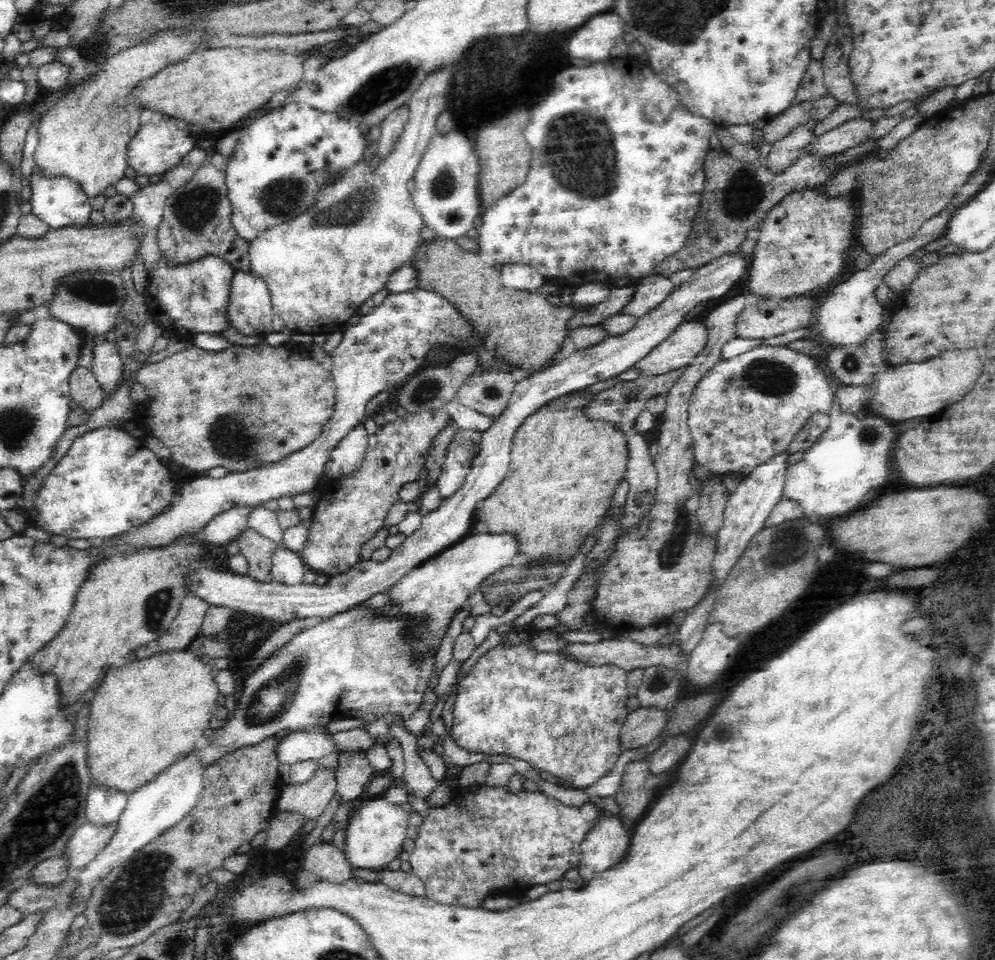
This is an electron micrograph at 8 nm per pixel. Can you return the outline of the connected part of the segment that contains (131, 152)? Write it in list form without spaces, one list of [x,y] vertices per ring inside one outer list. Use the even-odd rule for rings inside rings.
[[[160,114],[152,116],[150,124],[144,124],[128,143],[127,163],[138,175],[152,176],[152,174],[164,174],[174,168],[194,147],[194,138],[190,136],[190,130],[182,130],[178,126],[180,122],[176,118],[166,118]]]

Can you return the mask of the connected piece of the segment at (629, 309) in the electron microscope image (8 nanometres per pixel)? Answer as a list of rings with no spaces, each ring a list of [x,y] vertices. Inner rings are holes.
[[[650,274],[643,277],[638,281],[634,298],[618,314],[630,314],[640,318],[664,302],[675,288],[674,283],[662,275]]]

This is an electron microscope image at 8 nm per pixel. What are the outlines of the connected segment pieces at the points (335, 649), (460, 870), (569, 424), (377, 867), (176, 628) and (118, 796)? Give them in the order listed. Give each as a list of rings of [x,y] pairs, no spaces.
[[[360,604],[323,618],[312,628],[302,629],[282,648],[272,652],[270,657],[249,675],[238,700],[236,714],[230,716],[230,722],[216,730],[216,734],[212,734],[214,740],[206,740],[202,748],[193,749],[192,754],[197,758],[199,766],[211,766],[230,752],[258,744],[280,730],[304,731],[304,728],[324,726],[336,720],[347,722],[356,719],[356,712],[395,712],[402,714],[404,720],[412,718],[412,714],[424,702],[428,682],[436,670],[436,659],[430,656],[420,658],[420,662],[413,662],[409,658],[411,648],[407,642],[406,625],[400,618],[392,618],[384,608],[372,609]]]
[[[476,785],[456,792],[446,806],[430,808],[430,814],[418,828],[416,848],[410,856],[410,872],[424,883],[428,899],[449,906],[478,908],[484,898],[502,893],[506,888],[526,889],[526,886],[564,878],[562,874],[579,865],[581,844],[605,813],[591,801],[574,809],[538,791],[506,792],[505,785]]]
[[[575,391],[571,395],[558,397],[538,409],[534,414],[528,415],[522,425],[517,429],[516,435],[513,437],[513,446],[510,450],[509,470],[504,476],[501,484],[493,490],[492,495],[482,501],[482,508],[478,510],[478,518],[484,520],[490,526],[490,534],[512,534],[517,540],[517,551],[530,556],[530,564],[542,564],[542,562],[558,562],[558,554],[560,554],[560,562],[568,562],[572,556],[578,554],[578,546],[584,539],[595,532],[605,519],[611,500],[615,494],[616,486],[625,478],[627,463],[629,462],[629,449],[627,438],[624,432],[617,431],[616,426],[612,423],[604,423],[602,421],[588,420],[586,415],[582,413],[581,406],[589,400],[593,395],[585,391]]]
[[[384,796],[360,801],[345,829],[344,858],[352,867],[380,872],[385,864],[398,858],[398,854],[404,851],[402,844],[408,838],[408,826],[408,812],[401,804],[393,804]]]
[[[193,594],[184,596],[170,628],[156,640],[137,648],[132,659],[142,660],[161,652],[187,650],[187,646],[198,636],[210,607],[211,604]]]
[[[91,786],[85,806],[86,820],[96,827],[106,827],[117,822],[124,810],[129,794]]]

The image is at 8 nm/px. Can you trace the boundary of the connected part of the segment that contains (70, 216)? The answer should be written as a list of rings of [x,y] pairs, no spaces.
[[[34,167],[29,176],[29,186],[31,186],[31,197],[29,202],[32,206],[31,213],[43,220],[50,229],[57,230],[66,227],[86,228],[90,223],[90,213],[92,206],[88,202],[88,197],[84,191],[80,190],[76,182],[71,182],[68,178],[43,178],[37,168]]]

